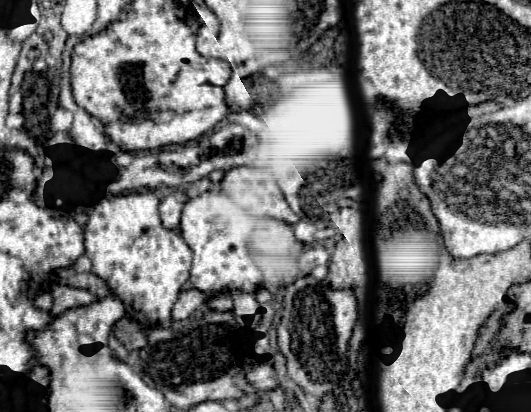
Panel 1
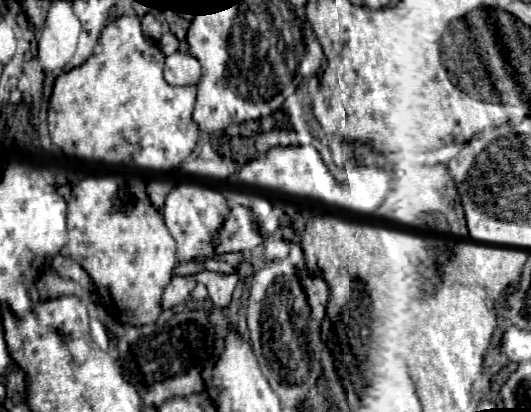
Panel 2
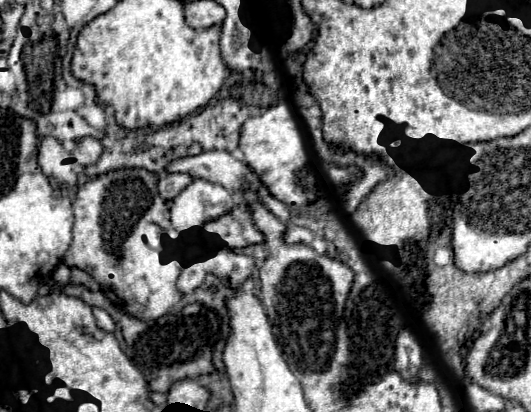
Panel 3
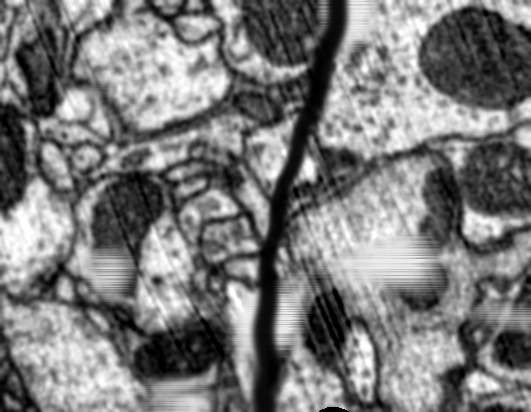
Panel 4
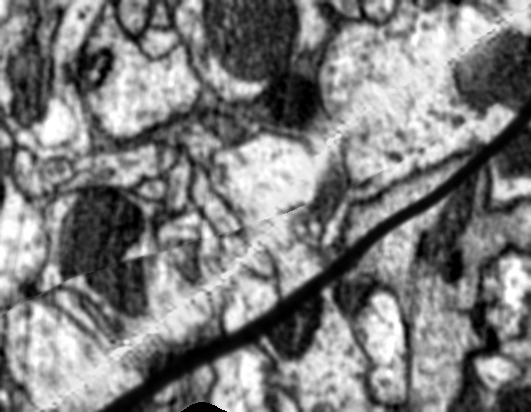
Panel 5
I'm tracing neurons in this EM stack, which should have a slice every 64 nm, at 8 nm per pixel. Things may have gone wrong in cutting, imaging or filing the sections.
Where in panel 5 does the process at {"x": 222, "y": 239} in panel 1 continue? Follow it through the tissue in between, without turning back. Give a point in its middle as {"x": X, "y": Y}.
{"x": 193, "y": 226}

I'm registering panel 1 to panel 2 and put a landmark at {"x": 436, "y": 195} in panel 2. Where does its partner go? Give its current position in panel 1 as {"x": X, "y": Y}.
{"x": 406, "y": 189}

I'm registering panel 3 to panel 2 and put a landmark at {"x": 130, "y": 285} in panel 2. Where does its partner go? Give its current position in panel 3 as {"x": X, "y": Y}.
{"x": 138, "y": 279}

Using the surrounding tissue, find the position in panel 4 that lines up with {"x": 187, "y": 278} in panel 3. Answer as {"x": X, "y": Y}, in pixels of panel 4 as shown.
{"x": 193, "y": 286}

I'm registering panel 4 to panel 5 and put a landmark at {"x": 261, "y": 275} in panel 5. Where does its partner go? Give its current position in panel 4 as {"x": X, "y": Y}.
{"x": 252, "y": 272}

